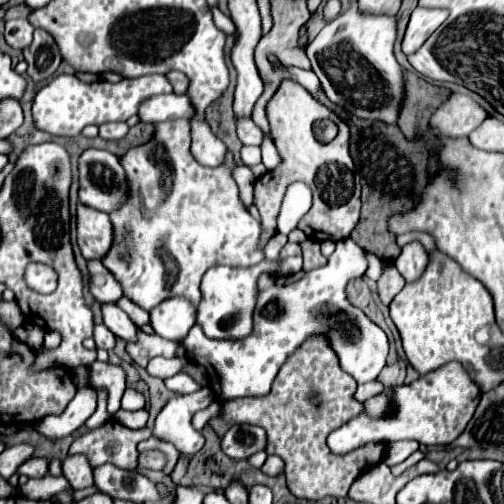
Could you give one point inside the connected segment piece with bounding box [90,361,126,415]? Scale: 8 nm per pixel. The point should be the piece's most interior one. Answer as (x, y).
(112, 377)

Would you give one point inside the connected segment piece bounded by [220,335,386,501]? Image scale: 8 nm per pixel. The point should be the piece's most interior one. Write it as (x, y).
(296, 427)

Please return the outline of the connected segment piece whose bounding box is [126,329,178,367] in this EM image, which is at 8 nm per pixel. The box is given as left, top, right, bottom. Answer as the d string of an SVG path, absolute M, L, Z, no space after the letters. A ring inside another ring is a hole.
M138 329L136 341L126 341L126 353L140 367L146 367L146 363L158 355L160 357L174 357L176 349L178 349L178 343L170 343L158 335L144 333L142 329Z

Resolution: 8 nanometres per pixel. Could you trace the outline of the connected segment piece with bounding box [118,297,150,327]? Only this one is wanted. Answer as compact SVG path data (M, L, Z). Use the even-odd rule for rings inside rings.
M120 297L118 299L118 307L120 309L124 309L126 311L126 315L138 325L138 327L142 327L142 325L146 325L148 323L148 313L142 309L142 307L138 307L138 305L134 305L128 297Z

